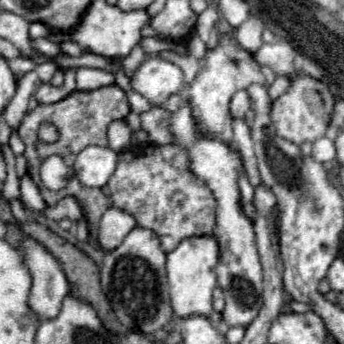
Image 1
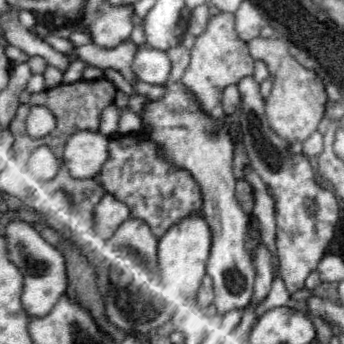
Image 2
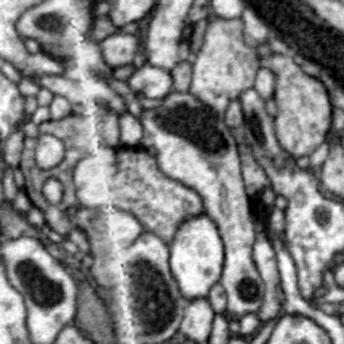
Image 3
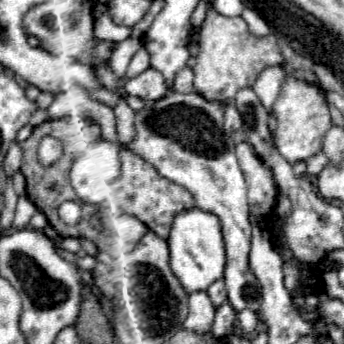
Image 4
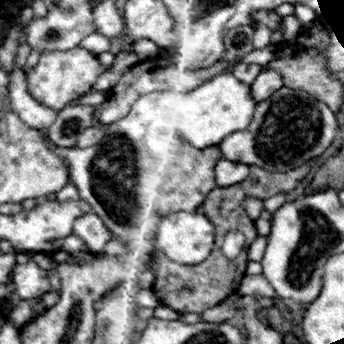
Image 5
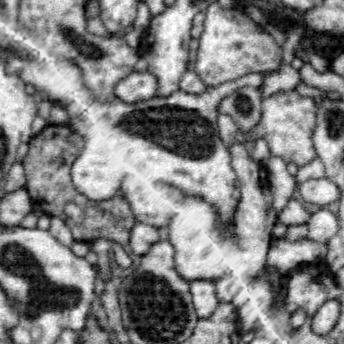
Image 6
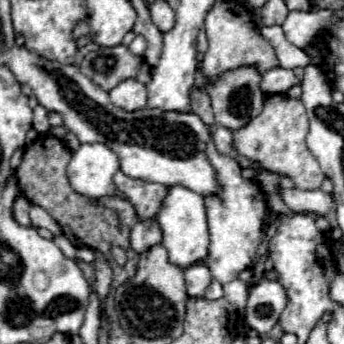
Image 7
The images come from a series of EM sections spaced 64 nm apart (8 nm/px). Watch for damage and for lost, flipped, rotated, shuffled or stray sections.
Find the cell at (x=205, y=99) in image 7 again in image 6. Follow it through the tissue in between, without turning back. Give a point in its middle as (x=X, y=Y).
(x=191, y=84)

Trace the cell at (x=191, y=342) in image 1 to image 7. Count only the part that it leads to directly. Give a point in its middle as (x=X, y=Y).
(x=198, y=277)

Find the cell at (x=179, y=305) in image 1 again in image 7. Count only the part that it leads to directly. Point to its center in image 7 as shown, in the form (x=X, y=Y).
(x=185, y=233)

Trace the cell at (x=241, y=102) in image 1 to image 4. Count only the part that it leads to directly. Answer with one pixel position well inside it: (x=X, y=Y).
(x=233, y=119)

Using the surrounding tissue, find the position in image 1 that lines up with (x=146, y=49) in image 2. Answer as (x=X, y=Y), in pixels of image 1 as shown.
(x=153, y=59)

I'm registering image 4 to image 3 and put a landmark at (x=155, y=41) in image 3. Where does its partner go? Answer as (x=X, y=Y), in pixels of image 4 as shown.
(x=155, y=43)

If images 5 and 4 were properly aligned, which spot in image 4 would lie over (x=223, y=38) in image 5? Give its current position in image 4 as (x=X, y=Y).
(x=260, y=280)

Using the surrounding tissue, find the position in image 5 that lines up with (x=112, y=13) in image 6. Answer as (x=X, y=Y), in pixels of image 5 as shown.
(x=36, y=289)

